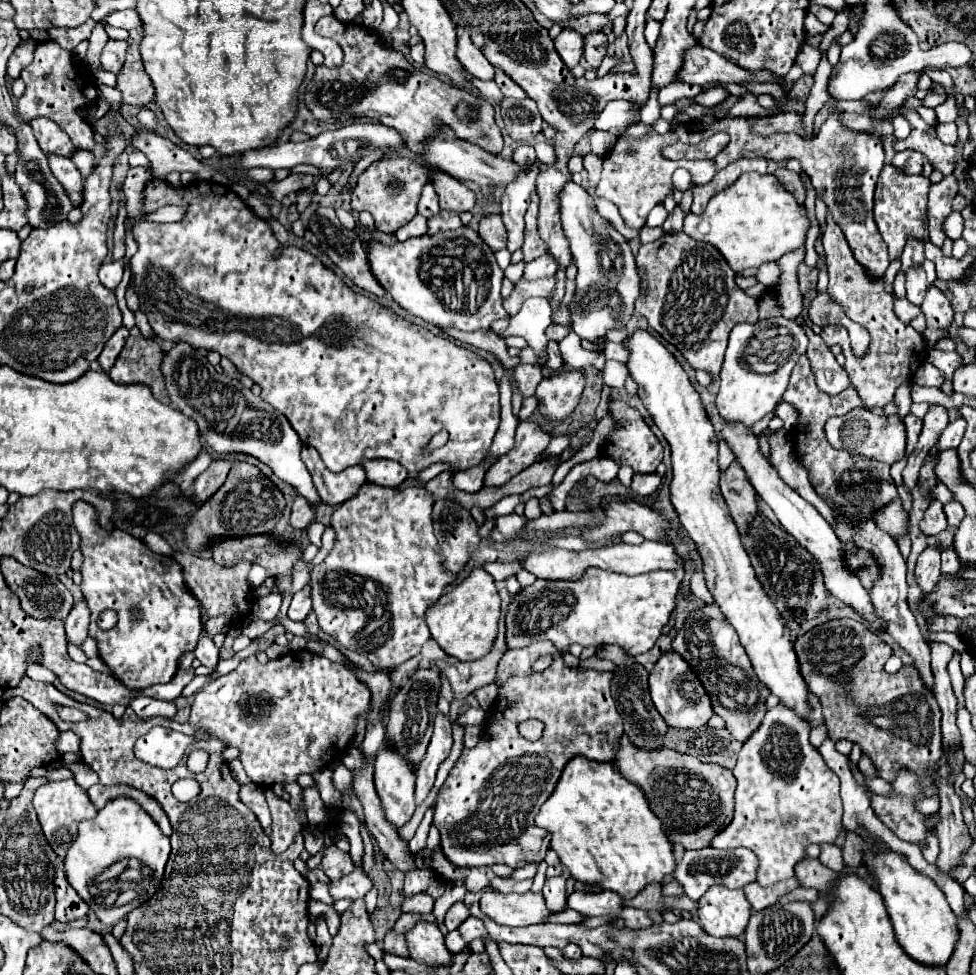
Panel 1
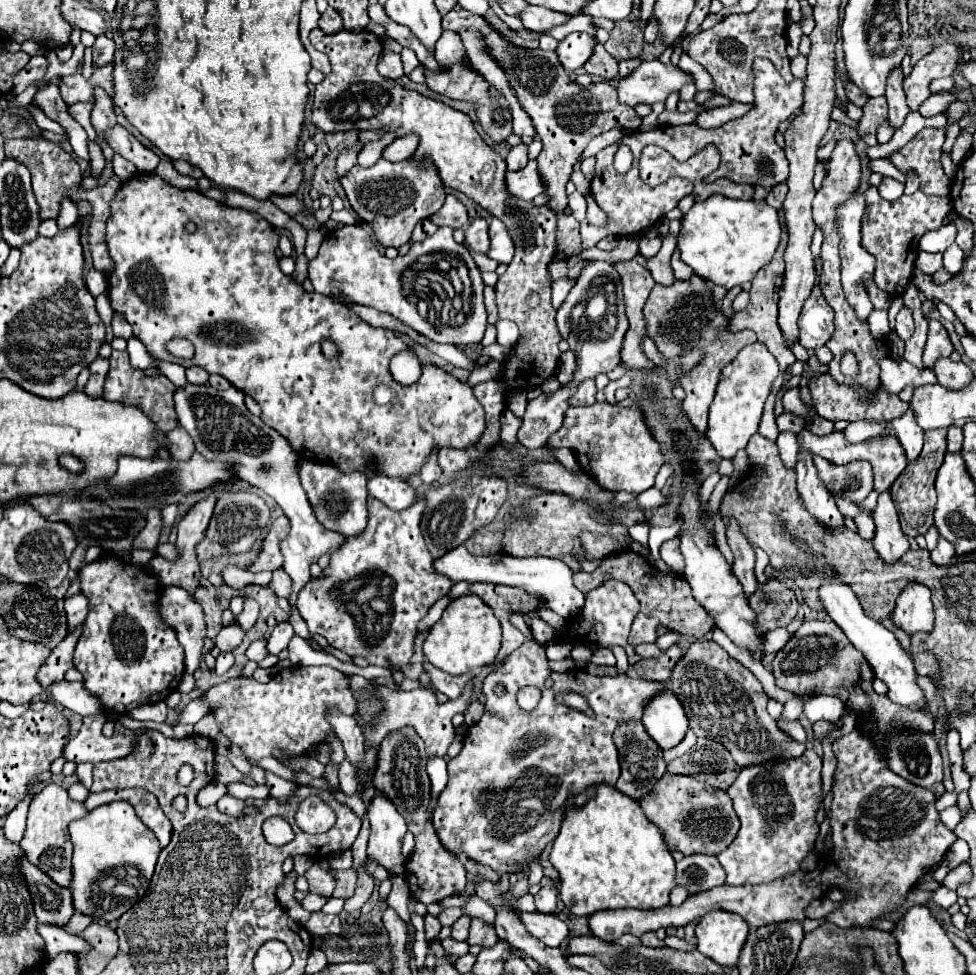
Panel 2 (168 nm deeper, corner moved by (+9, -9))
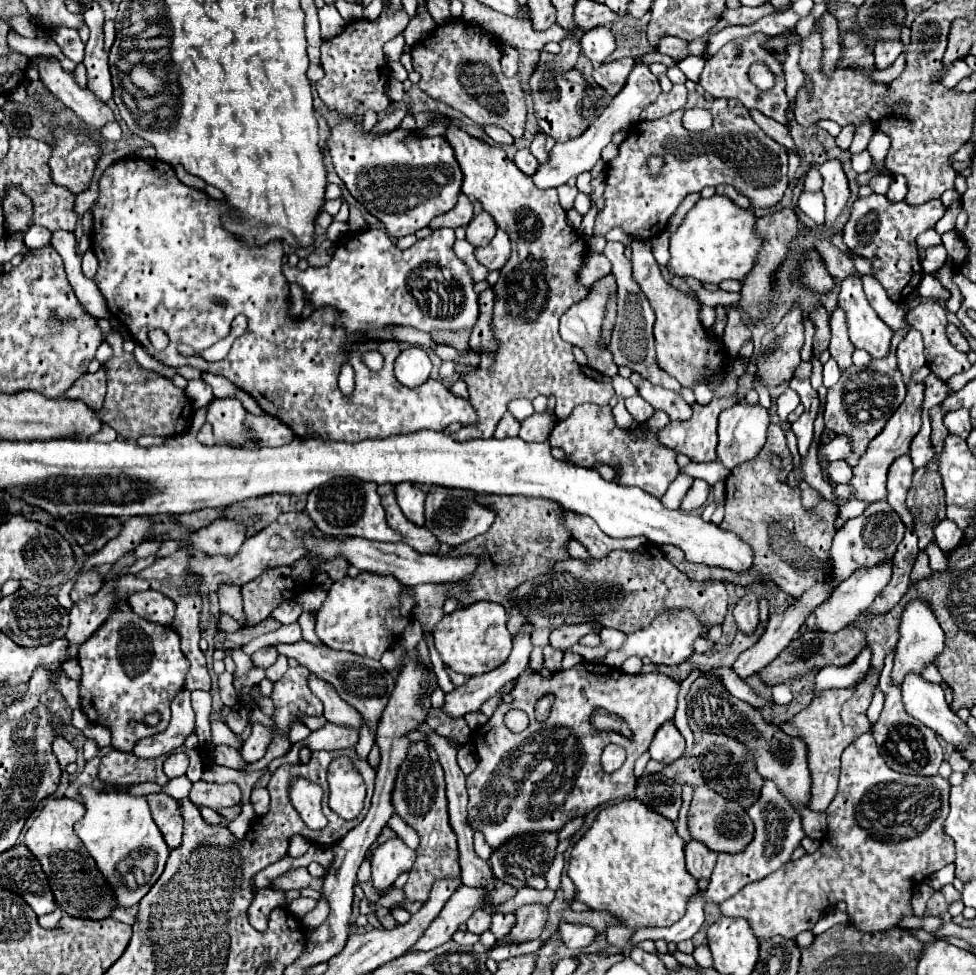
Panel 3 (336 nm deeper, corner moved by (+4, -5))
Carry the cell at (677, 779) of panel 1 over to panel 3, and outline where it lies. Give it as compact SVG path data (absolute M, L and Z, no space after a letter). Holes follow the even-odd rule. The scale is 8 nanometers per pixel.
M706 785L694 787L692 807L690 807L686 819L688 819L688 829L690 829L692 839L702 841L706 847L710 847L716 853L722 853L722 851L736 853L736 851L742 851L752 841L754 825L752 825L750 817L746 815L744 807L740 807L732 799L724 799L716 791L706 789Z

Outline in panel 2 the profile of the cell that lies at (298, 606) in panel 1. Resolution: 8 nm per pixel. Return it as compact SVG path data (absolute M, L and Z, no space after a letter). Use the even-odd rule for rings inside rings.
M289 623L275 625L271 635L267 637L267 653L269 655L279 655L287 647L291 637L293 637L293 627Z

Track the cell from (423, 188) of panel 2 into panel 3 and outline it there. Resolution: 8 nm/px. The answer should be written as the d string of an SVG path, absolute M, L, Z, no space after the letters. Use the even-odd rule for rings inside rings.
M344 121L332 129L328 145L334 169L346 183L352 197L384 223L392 239L414 235L418 229L426 227L434 217L450 211L456 205L462 185L462 171L454 161L454 151L450 149L444 137L420 137L414 131L398 131L398 129L386 135L370 135L360 131L358 123ZM398 133L406 133L406 139L402 139Z

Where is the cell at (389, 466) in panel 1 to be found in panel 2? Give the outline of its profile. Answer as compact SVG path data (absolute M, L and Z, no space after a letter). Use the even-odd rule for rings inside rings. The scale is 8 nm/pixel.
M373 475L369 479L369 495L385 503L389 509L403 511L415 503L415 489L405 479Z

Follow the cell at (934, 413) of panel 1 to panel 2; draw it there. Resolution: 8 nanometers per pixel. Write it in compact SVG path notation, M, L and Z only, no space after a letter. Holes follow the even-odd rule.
M889 491L879 495L879 503L873 511L873 519L877 523L877 535L873 539L873 549L879 559L885 563L895 563L901 559L905 551L909 551L909 539L901 531L897 509L891 501Z

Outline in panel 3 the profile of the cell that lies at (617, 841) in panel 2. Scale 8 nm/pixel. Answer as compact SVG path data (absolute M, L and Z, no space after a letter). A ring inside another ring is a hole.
M628 799L628 801L620 801L616 805L608 805L604 807L596 819L592 821L590 829L572 845L572 853L570 853L570 867L568 867L568 877L572 879L572 883L576 885L576 901L582 901L586 903L590 909L604 909L604 911L610 911L614 913L618 919L622 919L630 929L640 929L640 927L668 927L672 923L676 923L684 913L686 913L686 899L698 891L698 885L696 885L696 879L692 879L692 875L686 871L684 867L684 841L682 837L676 833L676 827L670 819L650 811L642 801L638 799Z

